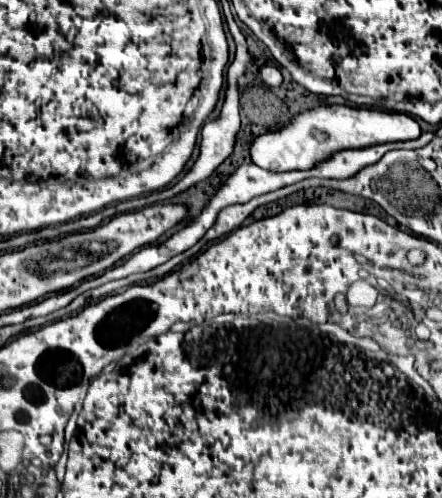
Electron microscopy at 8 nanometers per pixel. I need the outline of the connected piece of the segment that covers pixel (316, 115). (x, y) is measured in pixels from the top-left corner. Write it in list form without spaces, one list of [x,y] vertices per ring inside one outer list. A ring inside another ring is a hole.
[[[319,106],[299,114],[283,130],[267,132],[255,138],[251,144],[251,160],[253,164],[271,172],[311,170],[313,166],[317,166],[317,162],[325,162],[325,158],[337,154],[337,150],[369,148],[397,140],[415,140],[417,136],[421,136],[417,120],[403,112],[385,112],[385,110],[357,108],[357,106]],[[315,132],[325,132],[327,140],[313,138]]]

